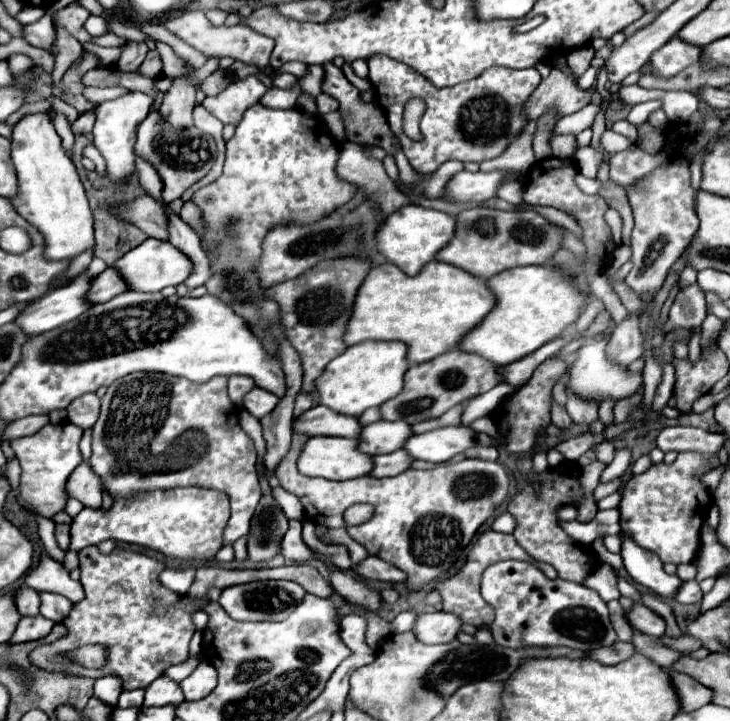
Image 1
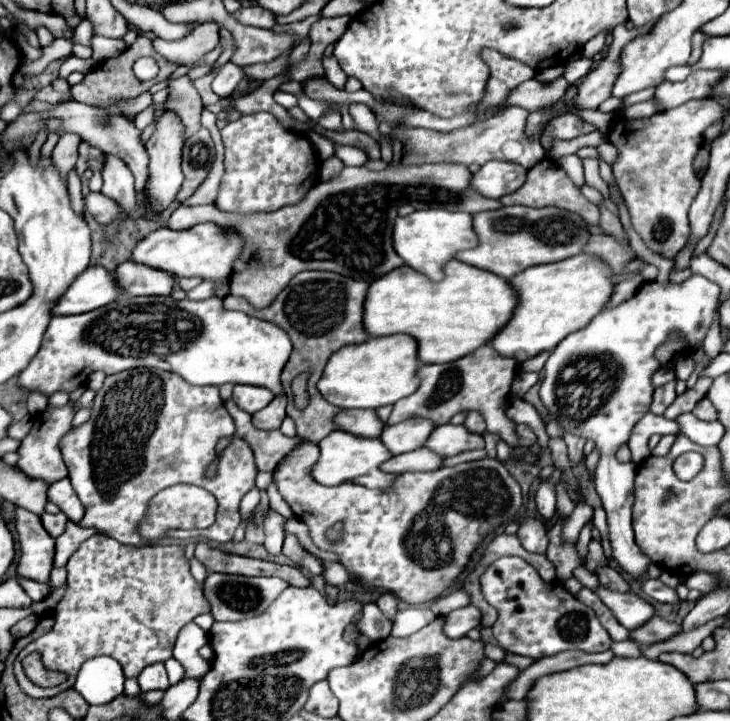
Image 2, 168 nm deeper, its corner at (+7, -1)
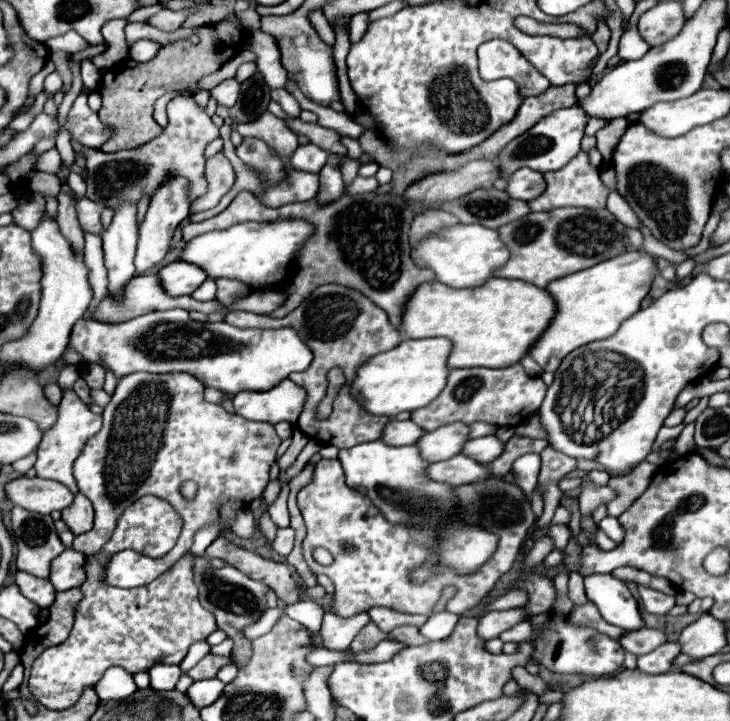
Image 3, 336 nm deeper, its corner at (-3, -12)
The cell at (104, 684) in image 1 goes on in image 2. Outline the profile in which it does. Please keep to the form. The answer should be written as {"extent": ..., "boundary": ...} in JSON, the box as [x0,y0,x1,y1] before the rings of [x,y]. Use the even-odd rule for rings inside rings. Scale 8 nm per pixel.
{"extent":[74,657,124,705],"boundary":[[[94,657],[88,659],[76,677],[74,689],[90,703],[104,705],[116,699],[124,691],[124,673],[116,659],[112,657]]]}

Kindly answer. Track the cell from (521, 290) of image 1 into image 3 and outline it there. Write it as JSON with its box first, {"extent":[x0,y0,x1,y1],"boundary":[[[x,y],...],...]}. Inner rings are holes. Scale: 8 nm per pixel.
{"extent":[528,250,658,372],"boundary":[[[630,250],[588,270],[550,282],[546,290],[554,298],[556,314],[542,336],[534,342],[534,346],[530,346],[528,356],[534,358],[544,372],[556,372],[558,364],[574,348],[612,336],[626,318],[640,310],[640,302],[648,294],[652,276],[656,272],[658,270],[650,254],[646,254],[644,250]]]}

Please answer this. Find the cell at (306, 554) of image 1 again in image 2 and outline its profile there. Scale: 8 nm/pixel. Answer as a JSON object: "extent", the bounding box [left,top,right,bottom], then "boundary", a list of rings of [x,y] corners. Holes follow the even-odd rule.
{"extent":[264,509,284,555],"boundary":[[[268,509],[264,515],[264,533],[266,533],[266,541],[264,547],[272,553],[278,555],[282,551],[282,541],[284,541],[284,517],[280,513],[276,513],[274,509]]]}

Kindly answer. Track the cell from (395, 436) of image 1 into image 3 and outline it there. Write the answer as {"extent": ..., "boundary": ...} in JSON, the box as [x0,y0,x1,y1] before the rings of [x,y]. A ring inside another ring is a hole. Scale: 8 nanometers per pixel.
{"extent":[416,422,468,462],"boundary":[[[454,422],[432,432],[426,432],[426,436],[422,436],[422,440],[418,440],[416,446],[426,462],[440,462],[456,456],[466,440],[468,426],[462,422]]]}

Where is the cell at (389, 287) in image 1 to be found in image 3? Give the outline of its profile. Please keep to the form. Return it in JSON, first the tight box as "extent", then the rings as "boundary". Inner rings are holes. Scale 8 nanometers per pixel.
{"extent":[398,278,556,368],"boundary":[[[490,278],[478,288],[450,288],[446,284],[424,282],[402,308],[398,332],[404,338],[442,336],[452,342],[448,368],[504,368],[526,356],[528,348],[546,330],[556,312],[552,296],[522,280]]]}

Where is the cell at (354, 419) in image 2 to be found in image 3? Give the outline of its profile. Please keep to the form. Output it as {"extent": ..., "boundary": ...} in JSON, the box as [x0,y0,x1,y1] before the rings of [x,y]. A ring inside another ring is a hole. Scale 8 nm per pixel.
{"extent":[380,420,424,446],"boundary":[[[390,420],[390,424],[386,424],[380,438],[386,440],[386,444],[390,446],[406,446],[406,444],[414,444],[422,434],[424,430],[418,428],[412,420],[406,420],[406,422]]]}

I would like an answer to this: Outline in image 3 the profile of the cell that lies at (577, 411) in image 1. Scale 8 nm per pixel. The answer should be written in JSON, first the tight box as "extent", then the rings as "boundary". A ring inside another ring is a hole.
{"extent":[578,476,614,516],"boundary":[[[582,476],[582,482],[580,482],[580,496],[578,496],[582,516],[594,512],[598,504],[610,502],[612,498],[614,498],[614,490],[608,485],[598,486],[598,484],[594,484],[588,476]]]}

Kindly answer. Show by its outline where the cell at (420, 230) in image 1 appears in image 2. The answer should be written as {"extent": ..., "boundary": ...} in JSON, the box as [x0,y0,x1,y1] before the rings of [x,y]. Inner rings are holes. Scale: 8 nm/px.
{"extent":[394,209,478,281],"boundary":[[[424,209],[414,211],[406,217],[398,217],[394,225],[394,249],[404,259],[404,263],[428,277],[432,281],[440,281],[444,277],[444,265],[454,259],[456,253],[464,249],[474,249],[478,245],[478,237],[472,227],[472,215],[462,211],[446,211],[446,209]]]}

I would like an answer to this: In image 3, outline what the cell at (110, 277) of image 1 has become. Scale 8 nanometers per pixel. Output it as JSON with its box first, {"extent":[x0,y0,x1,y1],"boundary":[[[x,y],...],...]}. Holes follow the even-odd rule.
{"extent":[158,262,206,296],"boundary":[[[172,262],[158,270],[158,276],[162,280],[162,288],[170,292],[170,296],[190,296],[198,284],[206,280],[206,272],[196,268],[194,264],[184,262]]]}

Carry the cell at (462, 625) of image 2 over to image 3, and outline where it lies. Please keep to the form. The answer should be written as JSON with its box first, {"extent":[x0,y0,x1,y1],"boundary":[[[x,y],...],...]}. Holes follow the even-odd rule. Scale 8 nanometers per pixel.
{"extent":[478,608,526,642],"boundary":[[[514,608],[514,610],[504,610],[504,612],[488,612],[480,618],[478,624],[478,636],[486,642],[490,638],[498,638],[504,630],[512,628],[514,624],[518,624],[520,620],[526,620],[522,608]]]}

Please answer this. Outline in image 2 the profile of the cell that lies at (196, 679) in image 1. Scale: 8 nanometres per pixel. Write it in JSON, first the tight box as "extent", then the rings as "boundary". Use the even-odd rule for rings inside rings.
{"extent":[174,623,210,677],"boundary":[[[188,623],[180,629],[174,645],[174,659],[178,659],[186,667],[184,677],[204,677],[208,673],[210,665],[198,653],[198,649],[208,641],[210,641],[210,635],[202,631],[196,623]]]}

